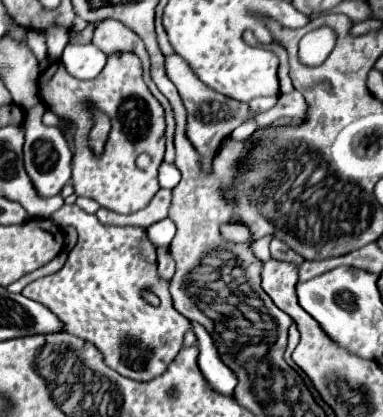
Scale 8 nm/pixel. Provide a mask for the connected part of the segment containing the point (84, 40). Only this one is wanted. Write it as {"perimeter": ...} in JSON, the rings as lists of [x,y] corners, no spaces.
{"perimeter":[[[94,24],[87,26],[81,33],[69,32],[69,42],[70,43],[79,43],[79,44],[88,44],[91,42],[94,32]]]}

